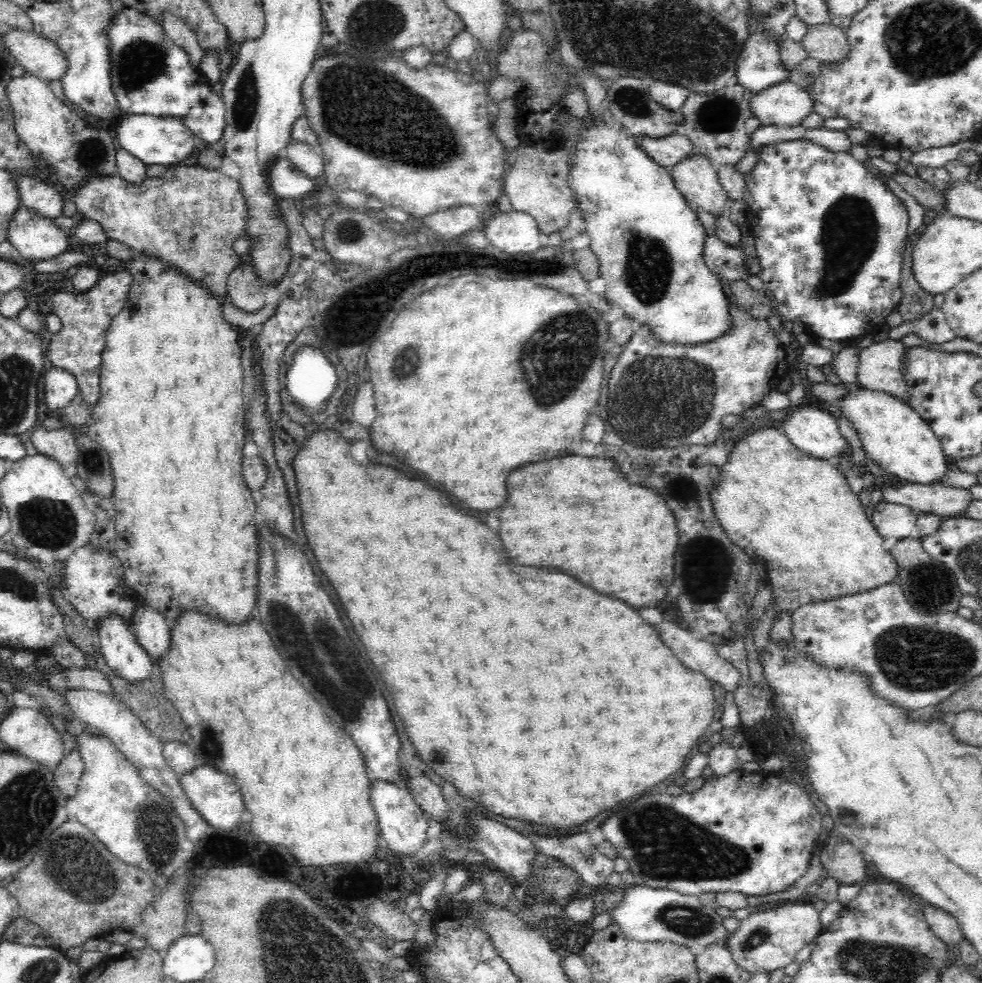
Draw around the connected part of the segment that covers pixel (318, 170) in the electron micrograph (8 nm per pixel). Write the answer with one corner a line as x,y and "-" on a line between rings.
292,139
285,150
292,166
307,177
314,179
324,175
324,157
315,147

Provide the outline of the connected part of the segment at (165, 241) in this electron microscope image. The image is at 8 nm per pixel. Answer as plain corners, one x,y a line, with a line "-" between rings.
171,165
158,177
147,177
141,186
129,184
120,173
106,179
86,180
86,183
80,191
72,195
62,193
64,198
74,199
80,218
99,222
108,239
122,242
138,255
160,260
186,280
209,292
219,300
220,306
224,304
224,300
228,300
228,275
243,259
234,252
232,244
244,234
247,221
246,205
238,181
220,169
205,169
200,165

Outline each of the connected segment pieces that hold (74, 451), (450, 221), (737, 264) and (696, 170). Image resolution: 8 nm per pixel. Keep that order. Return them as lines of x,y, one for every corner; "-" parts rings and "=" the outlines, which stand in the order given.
38,426
32,431
31,442
39,454
54,458
64,472
74,478
78,467
78,445
73,429
46,431
=
462,205
427,214
422,219
422,224
438,232
442,240
450,240
450,236
462,236
469,230
481,227
482,218
481,213
478,214
478,212
471,206
=
715,235
706,236
704,244
704,261
714,274
720,276
722,280
734,282
734,280
748,280
750,270
746,265
744,252
740,248
734,248
726,244
=
690,156
674,166
671,175
674,185
693,209
706,210
714,218
726,214
726,204
730,205
730,201
708,158

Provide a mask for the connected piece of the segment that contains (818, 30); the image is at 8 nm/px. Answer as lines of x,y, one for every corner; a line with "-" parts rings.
833,23
818,24
817,27
807,26
806,36
801,40
809,58
822,64
840,63
851,52
846,31

